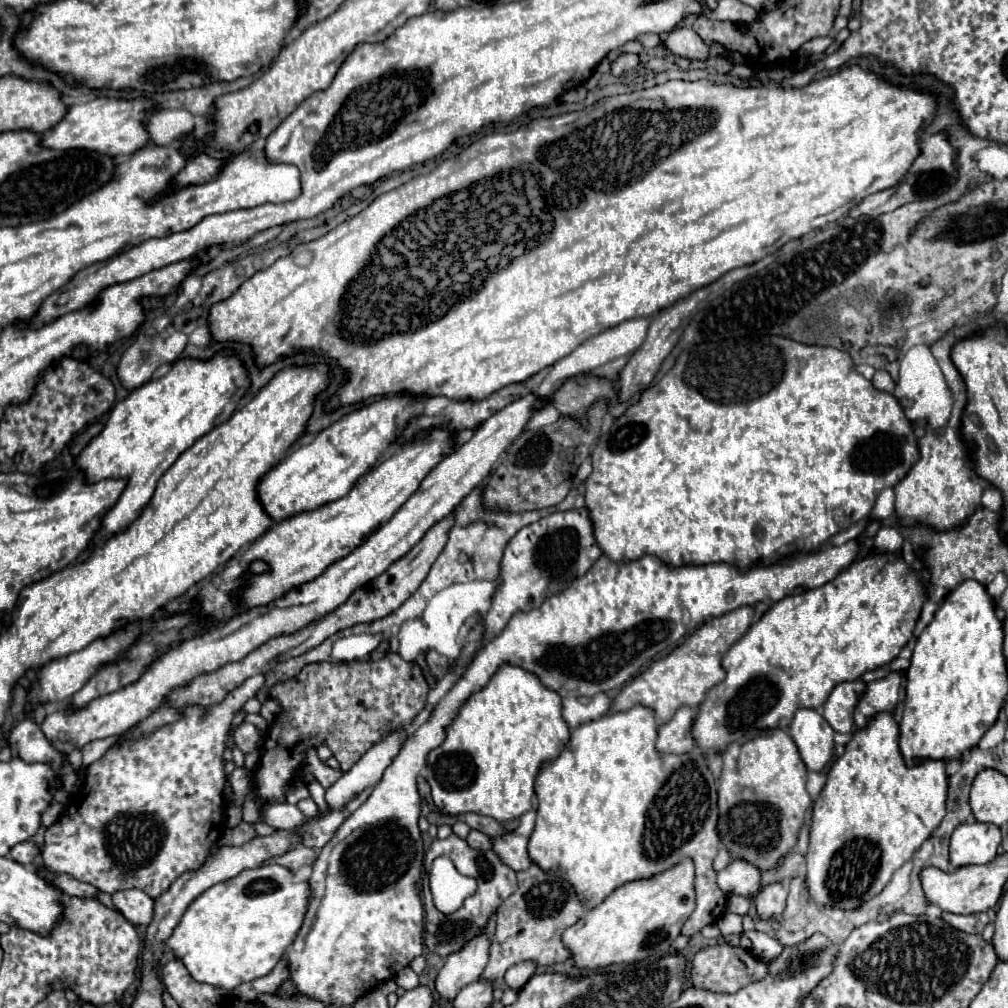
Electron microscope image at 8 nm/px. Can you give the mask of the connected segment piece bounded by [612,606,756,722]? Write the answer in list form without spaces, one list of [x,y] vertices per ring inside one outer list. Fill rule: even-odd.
[[[744,606],[744,608],[736,608],[732,612],[726,612],[724,616],[716,616],[714,620],[706,620],[676,650],[672,650],[668,656],[654,662],[640,676],[636,676],[614,698],[612,712],[628,710],[636,704],[642,704],[642,706],[652,708],[660,722],[668,722],[680,706],[698,708],[700,700],[704,700],[706,692],[712,686],[716,686],[720,680],[724,680],[722,656],[750,628],[754,612],[756,612],[754,606]]]

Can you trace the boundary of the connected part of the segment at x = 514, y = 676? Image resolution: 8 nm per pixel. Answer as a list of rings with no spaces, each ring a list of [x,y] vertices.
[[[504,662],[480,692],[468,696],[468,700],[454,716],[452,724],[446,728],[444,742],[426,758],[426,764],[432,770],[432,776],[428,776],[426,780],[432,788],[434,804],[448,814],[476,812],[482,816],[492,816],[500,822],[516,820],[532,808],[536,794],[534,778],[540,764],[556,758],[568,738],[570,728],[562,716],[560,694],[544,688],[544,684],[540,684],[540,678],[532,676],[532,672],[524,672],[524,668]]]

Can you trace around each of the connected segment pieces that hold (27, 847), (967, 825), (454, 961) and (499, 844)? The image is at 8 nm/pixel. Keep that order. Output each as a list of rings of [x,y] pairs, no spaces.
[[[20,842],[10,850],[10,858],[16,860],[18,864],[32,864],[32,860],[38,856],[38,846],[34,842]]]
[[[962,822],[956,826],[950,840],[950,862],[952,866],[986,864],[996,856],[1002,842],[1002,832],[994,824],[984,822]]]
[[[480,932],[480,936],[474,936],[468,944],[464,944],[460,952],[452,952],[446,958],[444,968],[438,972],[436,990],[446,1000],[452,1000],[460,988],[476,982],[488,964],[488,948],[490,936],[486,932]]]
[[[512,832],[506,836],[494,838],[494,852],[502,858],[504,864],[508,864],[516,872],[532,866],[532,860],[528,856],[528,838],[526,836]]]

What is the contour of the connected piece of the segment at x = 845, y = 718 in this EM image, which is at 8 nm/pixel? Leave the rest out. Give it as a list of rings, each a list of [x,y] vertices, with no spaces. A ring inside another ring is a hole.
[[[852,680],[852,682],[842,682],[838,684],[826,704],[824,704],[824,718],[828,720],[828,724],[842,734],[848,734],[854,730],[854,706],[860,698],[860,694],[864,692],[864,682],[862,680]]]

